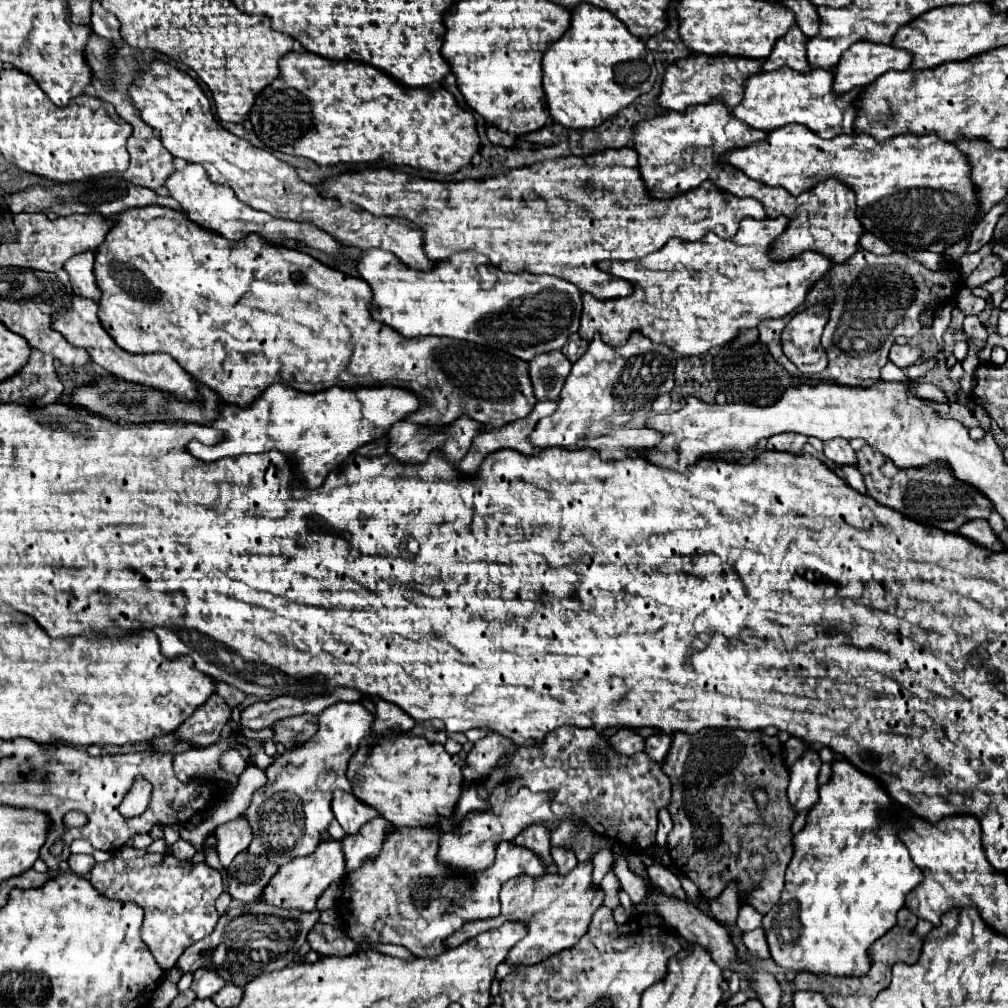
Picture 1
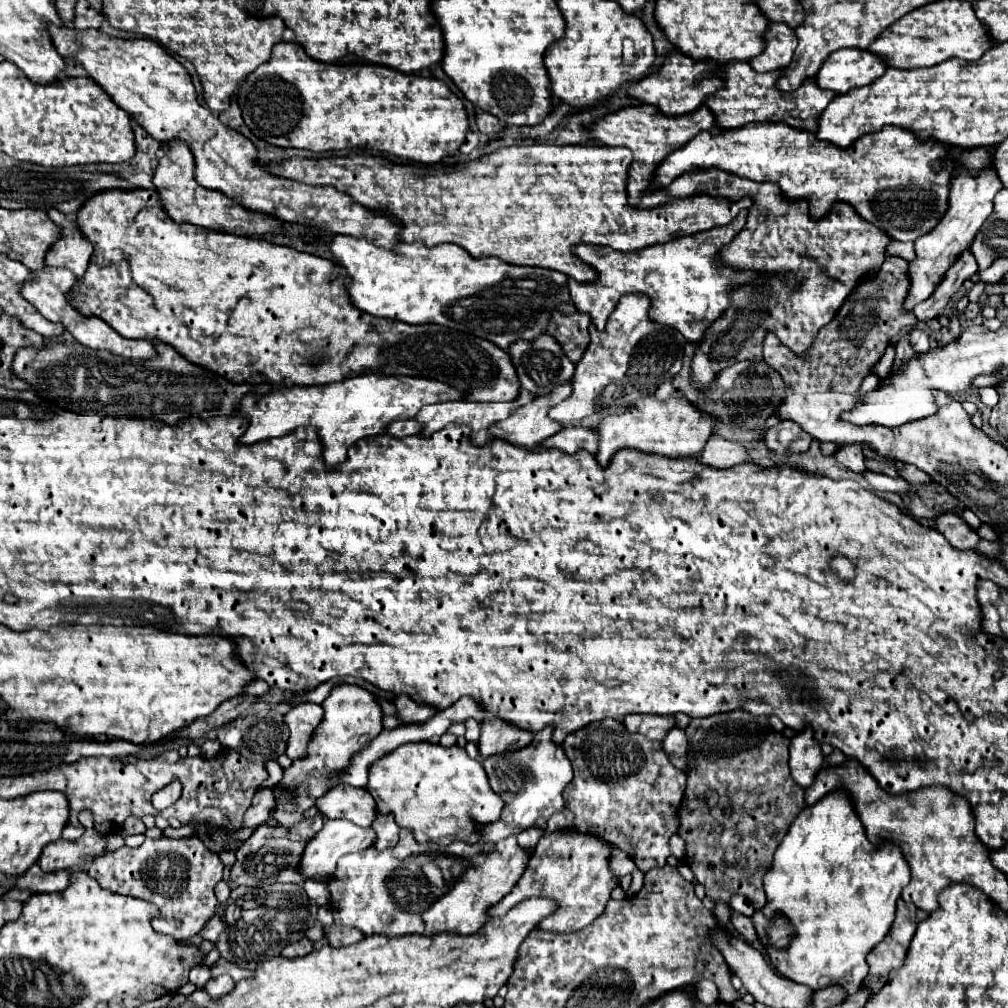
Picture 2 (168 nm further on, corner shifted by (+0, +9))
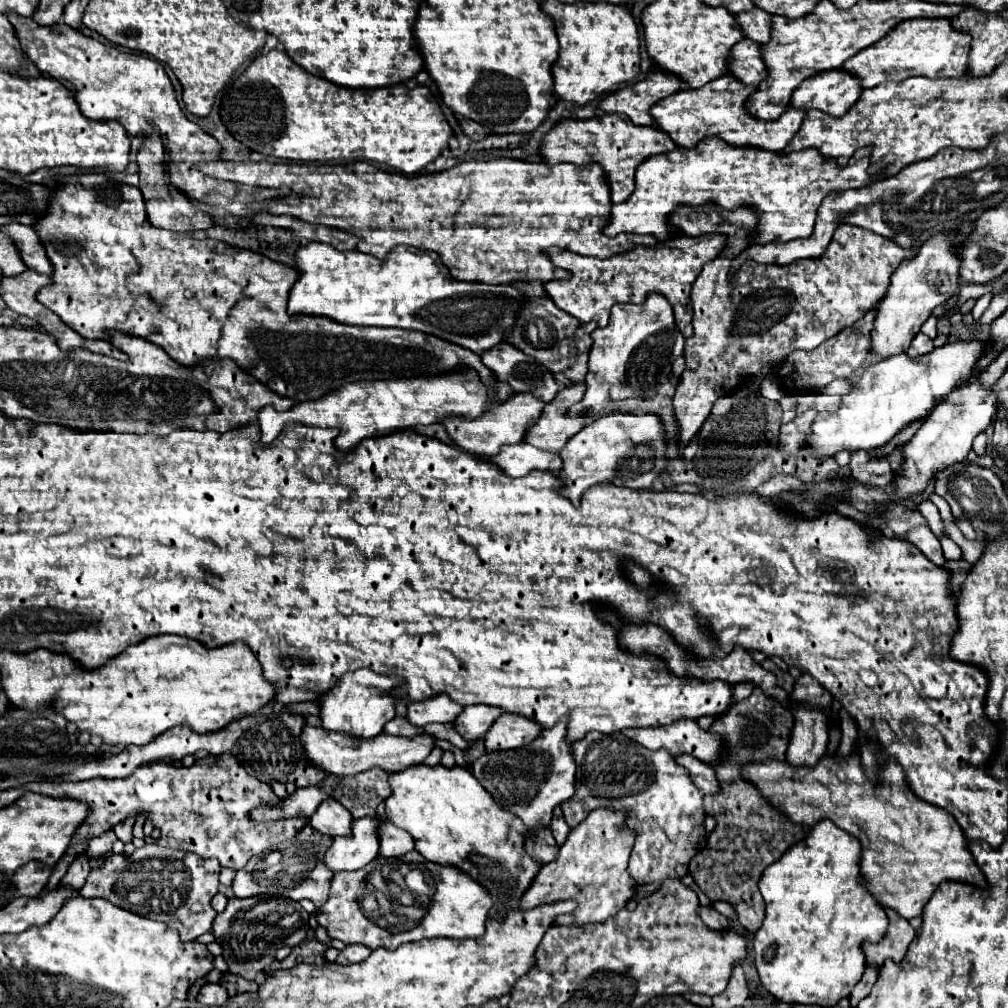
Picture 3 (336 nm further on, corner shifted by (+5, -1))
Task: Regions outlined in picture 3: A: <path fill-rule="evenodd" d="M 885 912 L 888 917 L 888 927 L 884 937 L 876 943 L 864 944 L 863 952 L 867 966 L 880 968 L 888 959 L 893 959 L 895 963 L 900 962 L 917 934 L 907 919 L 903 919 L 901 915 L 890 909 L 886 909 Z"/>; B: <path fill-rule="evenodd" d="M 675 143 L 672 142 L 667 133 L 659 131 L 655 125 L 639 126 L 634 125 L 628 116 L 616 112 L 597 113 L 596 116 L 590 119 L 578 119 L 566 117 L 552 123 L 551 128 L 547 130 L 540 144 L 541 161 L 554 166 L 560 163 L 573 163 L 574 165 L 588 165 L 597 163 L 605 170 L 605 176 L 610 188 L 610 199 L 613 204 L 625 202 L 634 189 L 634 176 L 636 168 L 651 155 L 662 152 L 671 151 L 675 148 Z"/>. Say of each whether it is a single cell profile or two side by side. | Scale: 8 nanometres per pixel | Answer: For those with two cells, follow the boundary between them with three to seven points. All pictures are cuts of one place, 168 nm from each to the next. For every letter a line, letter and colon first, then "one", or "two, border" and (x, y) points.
A: one
B: one

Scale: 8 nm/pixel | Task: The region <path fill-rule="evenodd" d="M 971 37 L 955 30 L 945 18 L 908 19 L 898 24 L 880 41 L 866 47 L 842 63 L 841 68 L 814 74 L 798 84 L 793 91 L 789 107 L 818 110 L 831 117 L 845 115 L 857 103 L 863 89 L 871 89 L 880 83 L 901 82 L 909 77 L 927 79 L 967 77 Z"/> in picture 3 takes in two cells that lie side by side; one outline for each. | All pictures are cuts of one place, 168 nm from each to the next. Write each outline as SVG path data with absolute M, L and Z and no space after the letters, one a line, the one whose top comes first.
M945 18L908 19L898 24L880 41L866 47L842 63L841 70L861 80L862 89L871 89L880 83L901 82L909 77L927 79L967 77L971 37L955 30Z
M841 68L814 74L798 84L789 107L818 110L831 117L845 115L857 103L863 89L861 80Z

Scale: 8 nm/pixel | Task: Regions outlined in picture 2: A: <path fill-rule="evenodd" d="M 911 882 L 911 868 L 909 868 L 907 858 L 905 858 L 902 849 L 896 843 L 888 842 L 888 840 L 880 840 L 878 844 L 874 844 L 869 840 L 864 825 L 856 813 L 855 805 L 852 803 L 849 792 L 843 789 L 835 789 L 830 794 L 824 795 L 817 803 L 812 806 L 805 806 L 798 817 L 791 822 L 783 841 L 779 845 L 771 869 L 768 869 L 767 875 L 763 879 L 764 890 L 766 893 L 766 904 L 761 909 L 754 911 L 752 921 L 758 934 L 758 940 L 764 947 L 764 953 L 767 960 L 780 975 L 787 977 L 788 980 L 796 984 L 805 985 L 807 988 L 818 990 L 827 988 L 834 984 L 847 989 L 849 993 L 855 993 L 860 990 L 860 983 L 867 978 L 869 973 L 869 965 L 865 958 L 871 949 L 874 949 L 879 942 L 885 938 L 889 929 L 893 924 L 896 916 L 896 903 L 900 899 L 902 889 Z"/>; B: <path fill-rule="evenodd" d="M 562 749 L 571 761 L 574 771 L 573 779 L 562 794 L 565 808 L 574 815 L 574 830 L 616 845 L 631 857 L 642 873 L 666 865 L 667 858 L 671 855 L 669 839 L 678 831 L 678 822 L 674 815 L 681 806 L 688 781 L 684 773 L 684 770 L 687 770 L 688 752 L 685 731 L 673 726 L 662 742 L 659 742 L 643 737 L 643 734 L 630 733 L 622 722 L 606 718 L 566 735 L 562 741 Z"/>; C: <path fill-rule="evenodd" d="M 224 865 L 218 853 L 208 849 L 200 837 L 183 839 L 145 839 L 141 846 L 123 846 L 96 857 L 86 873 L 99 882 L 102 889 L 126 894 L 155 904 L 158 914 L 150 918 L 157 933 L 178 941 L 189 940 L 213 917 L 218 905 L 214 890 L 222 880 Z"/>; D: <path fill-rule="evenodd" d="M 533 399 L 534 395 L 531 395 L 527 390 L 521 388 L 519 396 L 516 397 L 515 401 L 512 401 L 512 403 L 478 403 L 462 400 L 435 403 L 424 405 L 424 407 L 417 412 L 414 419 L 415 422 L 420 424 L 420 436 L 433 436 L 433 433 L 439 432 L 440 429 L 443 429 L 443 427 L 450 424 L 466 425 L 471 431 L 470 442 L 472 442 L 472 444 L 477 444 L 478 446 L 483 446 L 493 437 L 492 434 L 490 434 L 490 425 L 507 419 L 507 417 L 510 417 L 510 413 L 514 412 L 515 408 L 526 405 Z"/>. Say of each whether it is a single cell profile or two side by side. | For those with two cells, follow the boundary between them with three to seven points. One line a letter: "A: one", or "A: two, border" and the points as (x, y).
A: one
B: two, border (662, 742), (661, 748), (668, 760), (677, 768), (683, 770)
C: one
D: one

